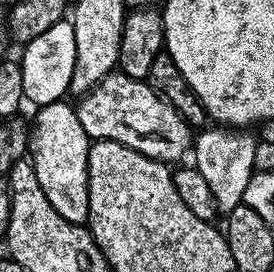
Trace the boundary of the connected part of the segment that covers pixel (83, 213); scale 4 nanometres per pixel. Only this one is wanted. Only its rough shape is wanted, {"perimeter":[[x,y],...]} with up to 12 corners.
{"perimeter":[[61,99],[30,121],[28,153],[50,207],[88,220],[86,127]]}

